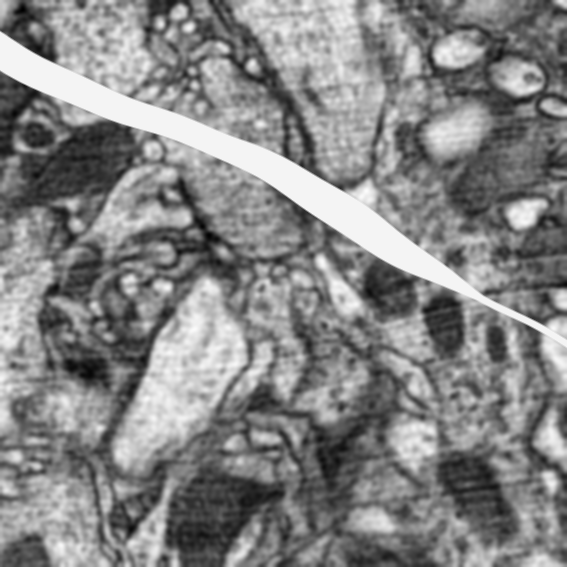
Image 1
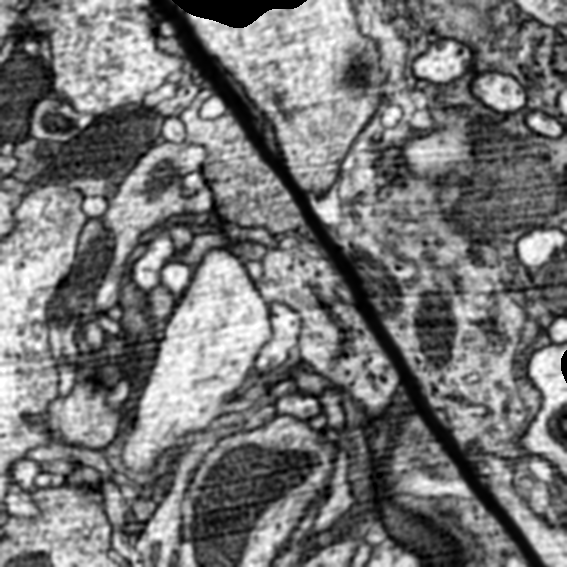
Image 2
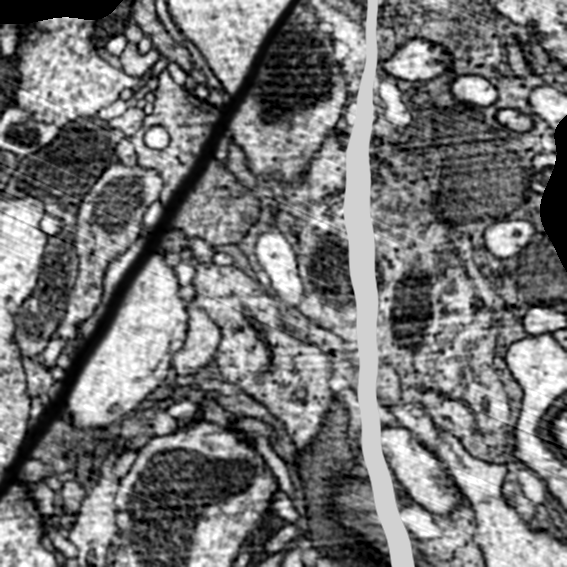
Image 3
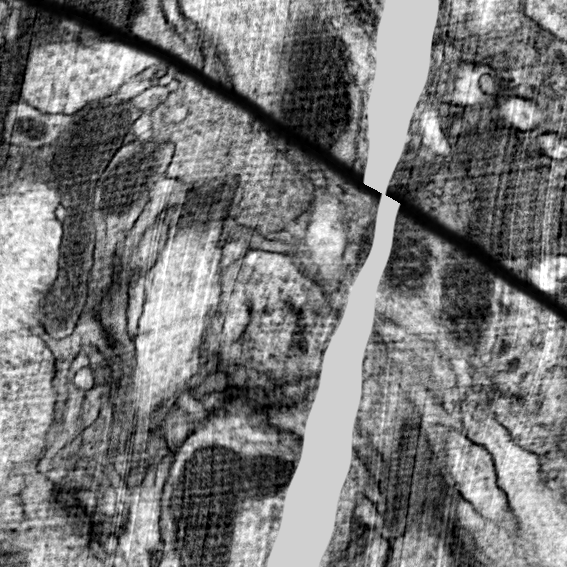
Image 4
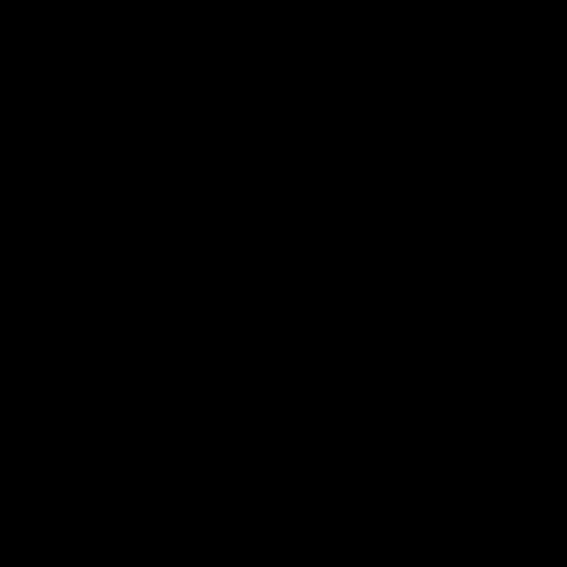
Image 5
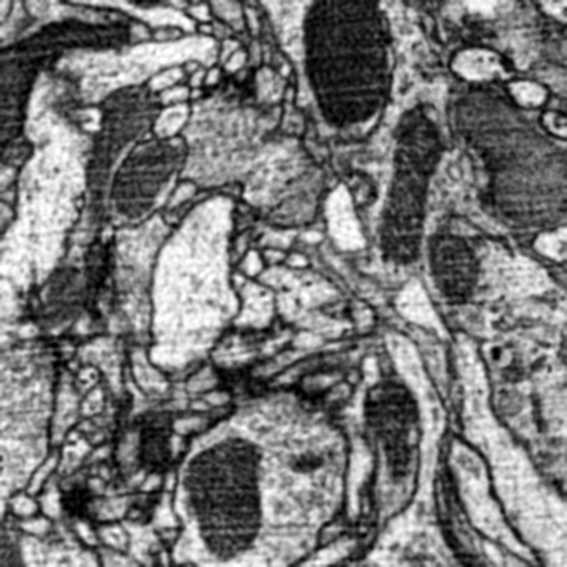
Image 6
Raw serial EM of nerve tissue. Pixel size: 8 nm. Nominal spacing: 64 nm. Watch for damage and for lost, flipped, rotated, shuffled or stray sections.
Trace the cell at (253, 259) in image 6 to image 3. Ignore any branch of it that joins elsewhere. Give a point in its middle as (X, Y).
(186, 271)

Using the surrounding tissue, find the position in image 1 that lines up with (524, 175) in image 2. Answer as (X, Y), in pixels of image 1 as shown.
(522, 150)

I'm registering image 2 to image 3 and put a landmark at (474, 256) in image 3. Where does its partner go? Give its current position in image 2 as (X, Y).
(508, 269)

